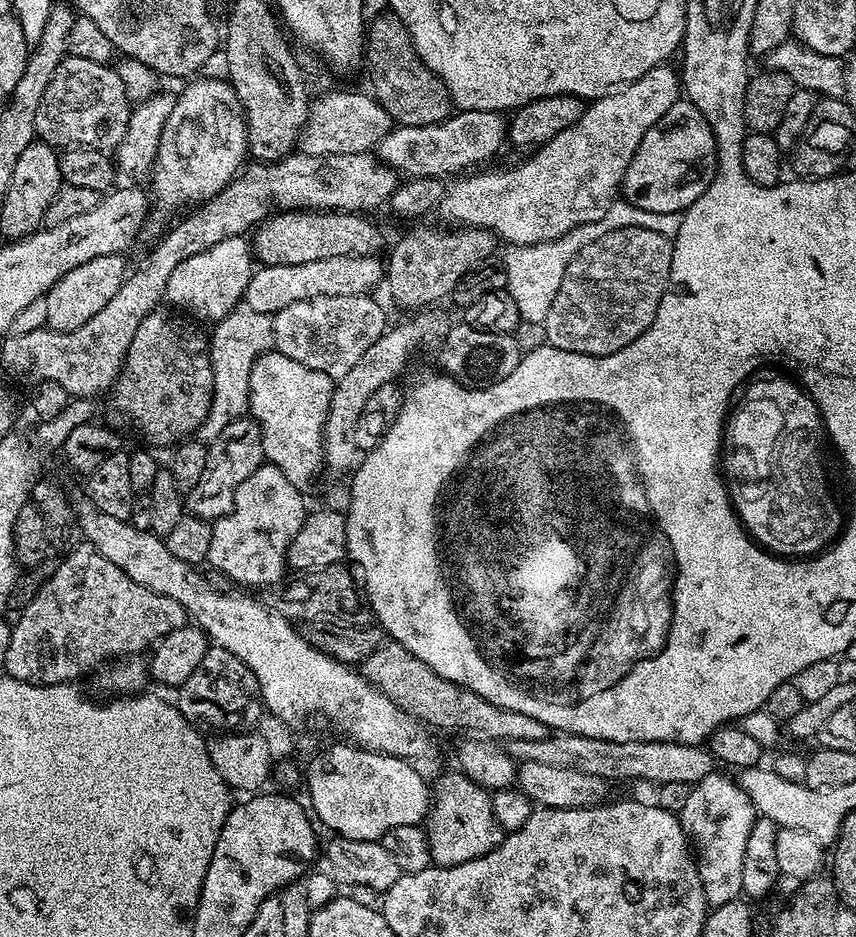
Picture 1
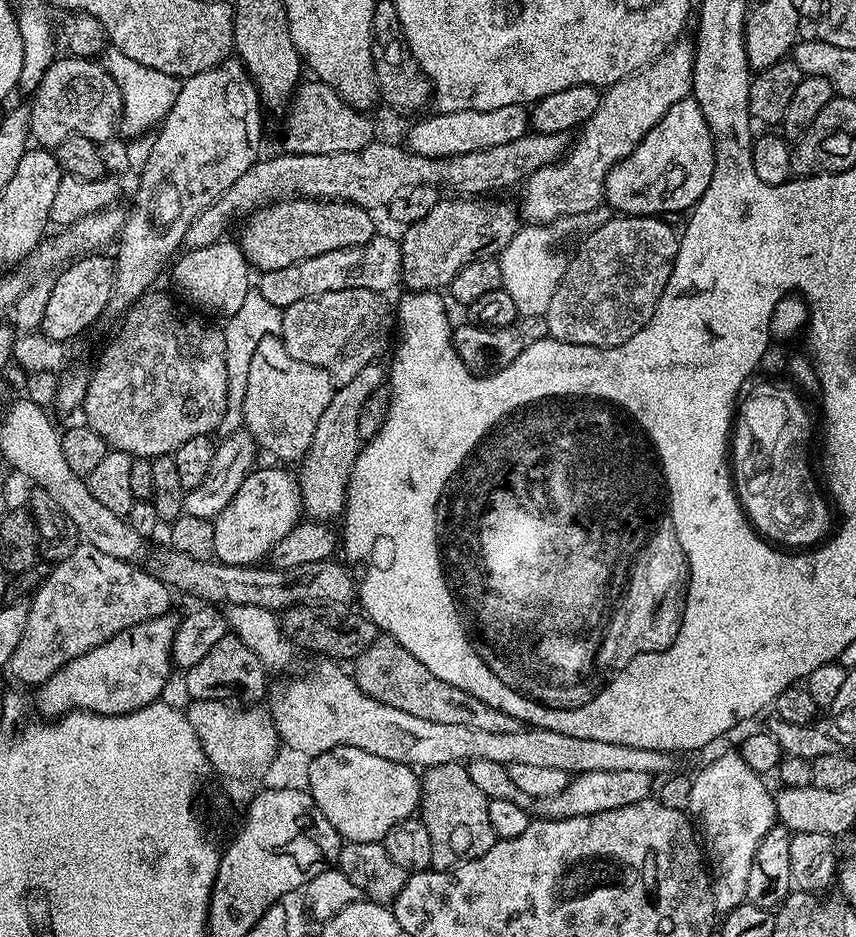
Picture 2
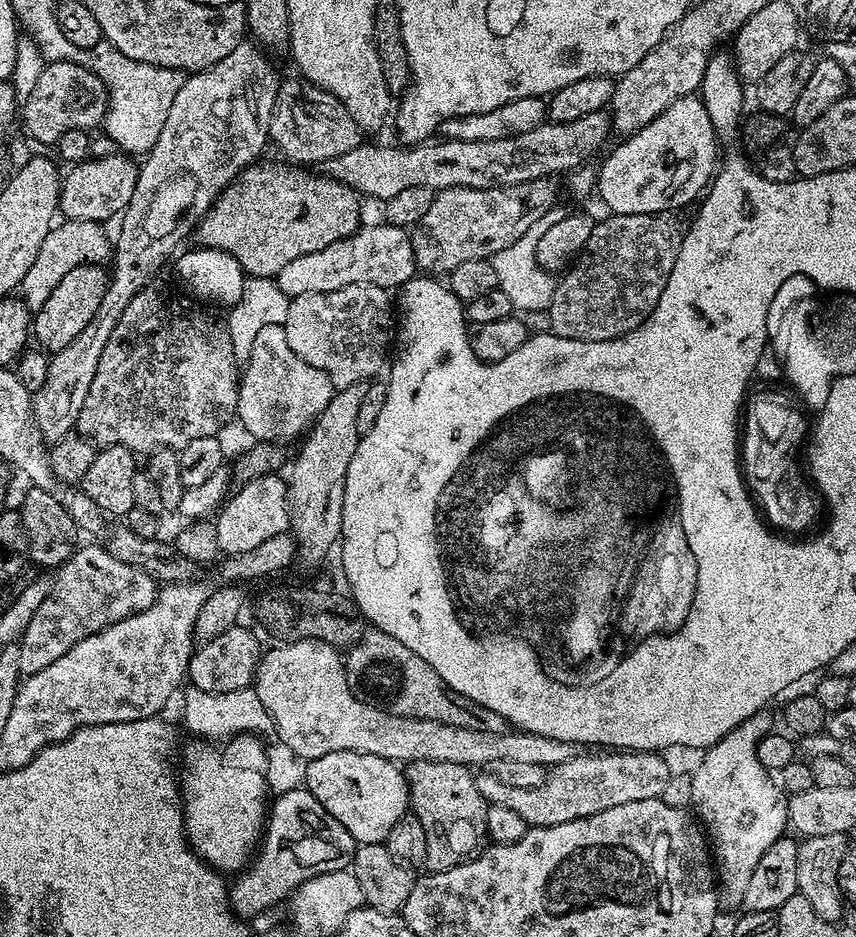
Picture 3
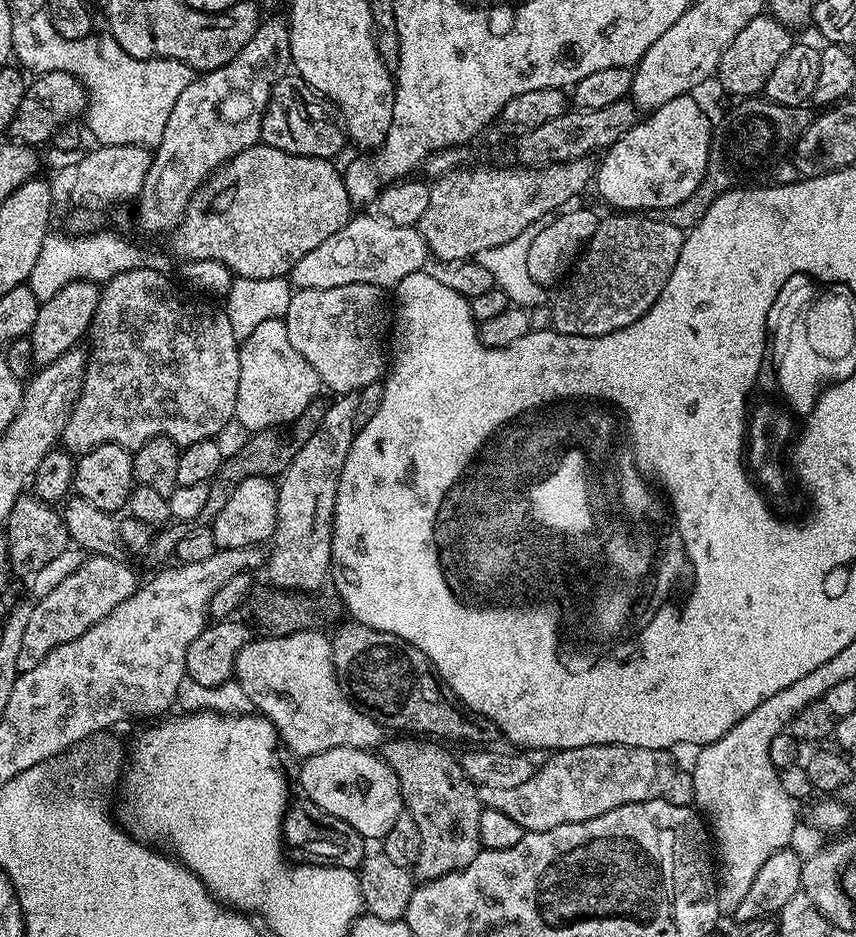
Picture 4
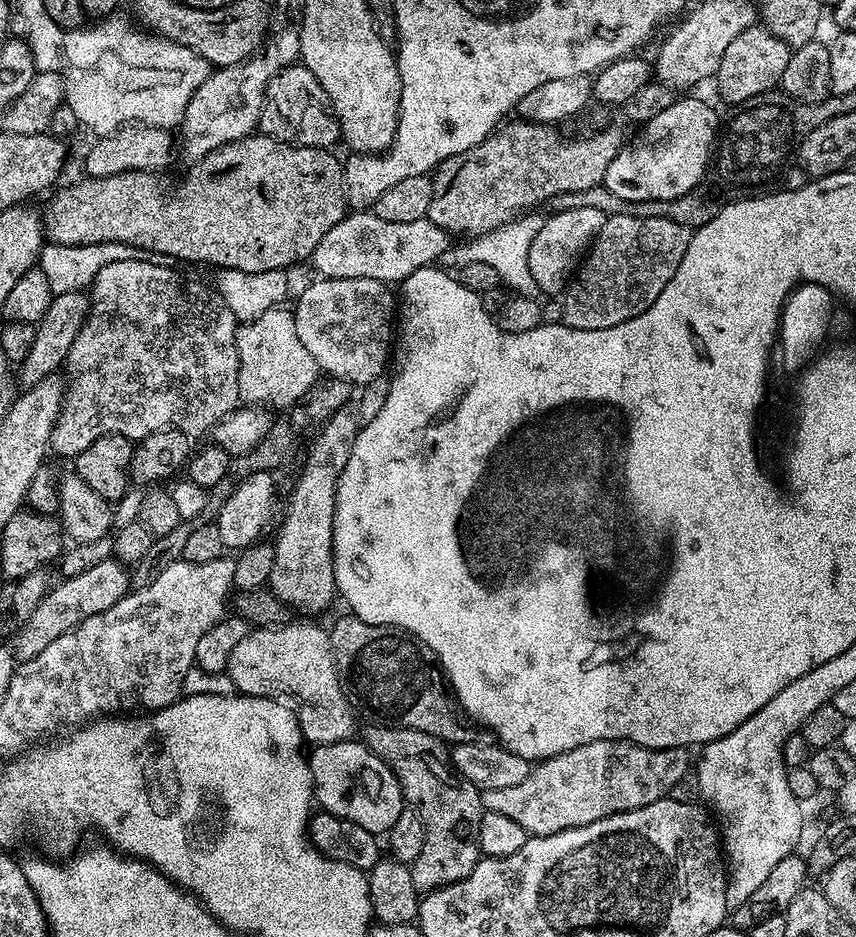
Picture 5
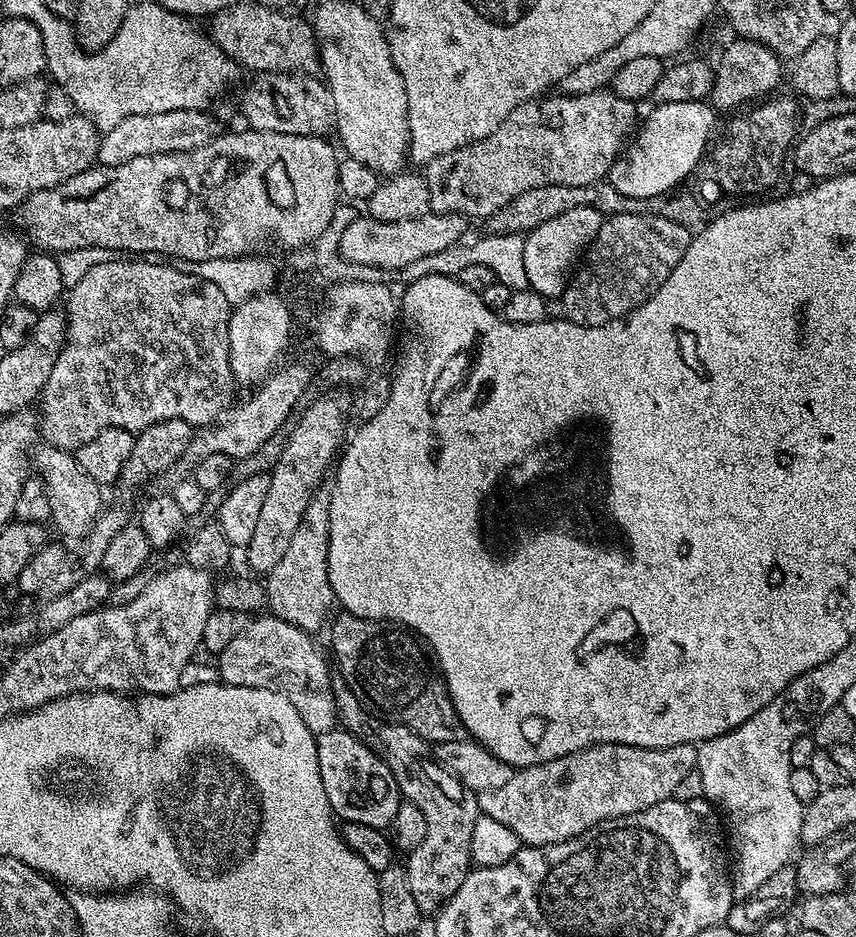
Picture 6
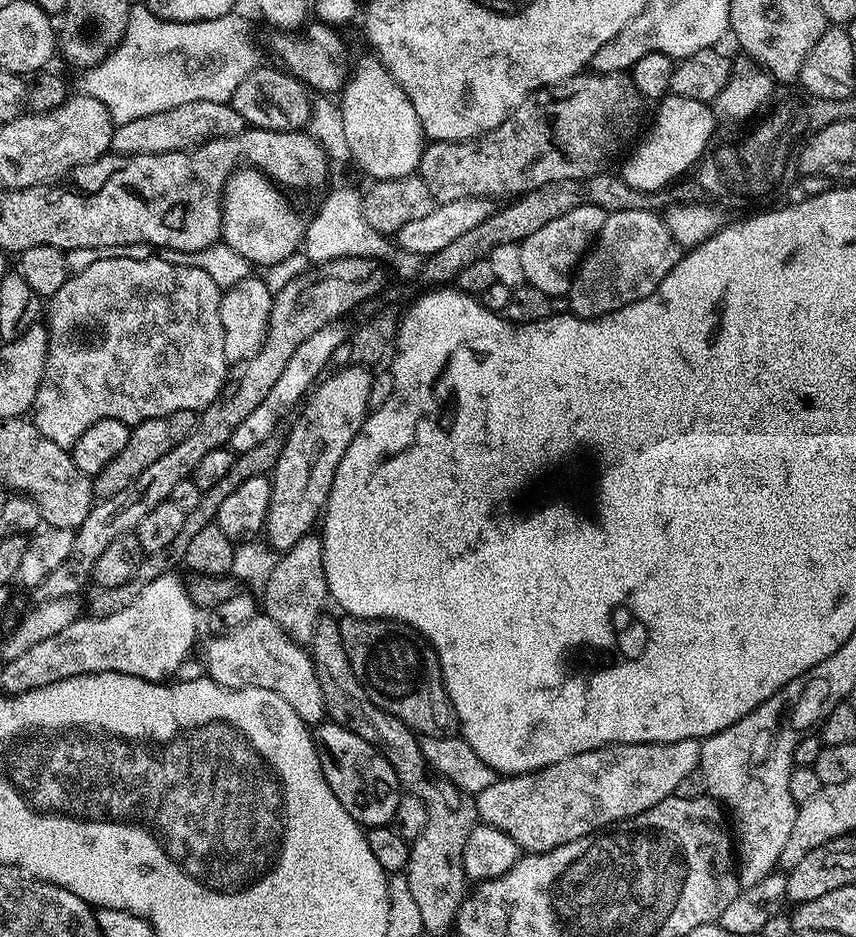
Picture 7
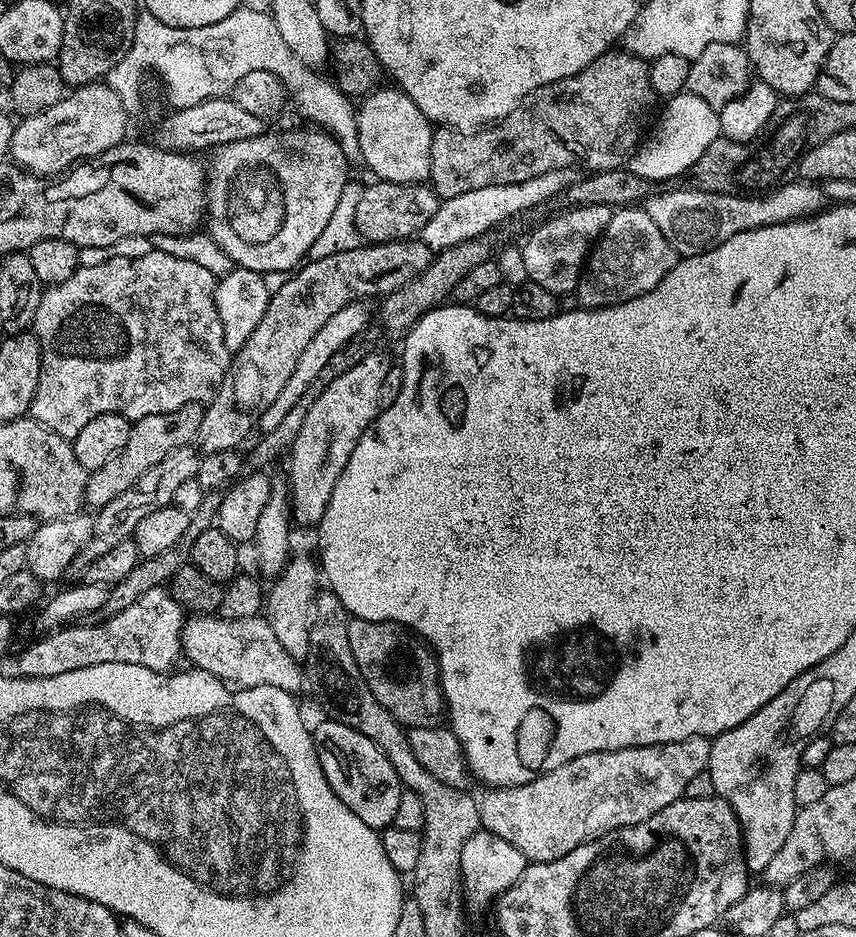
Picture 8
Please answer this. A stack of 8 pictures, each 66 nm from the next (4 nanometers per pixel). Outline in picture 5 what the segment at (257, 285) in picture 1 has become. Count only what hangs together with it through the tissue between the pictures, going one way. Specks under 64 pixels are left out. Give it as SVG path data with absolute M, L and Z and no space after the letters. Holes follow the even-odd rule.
M349 211L318 242L318 246L312 252L310 264L317 268L319 275L326 279L352 279L352 278L374 278L385 282L403 282L407 276L414 274L414 270L427 268L435 265L450 246L449 233L444 232L434 222L428 219L415 220L414 222L386 222L376 216L375 211L366 212Z

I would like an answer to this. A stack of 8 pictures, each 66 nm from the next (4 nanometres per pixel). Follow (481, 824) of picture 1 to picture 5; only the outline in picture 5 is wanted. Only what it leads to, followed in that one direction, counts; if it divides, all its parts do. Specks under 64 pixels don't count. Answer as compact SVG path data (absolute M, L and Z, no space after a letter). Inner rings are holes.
M380 724L366 729L363 739L369 750L382 762L386 762L398 785L399 795L408 799L405 801L419 812L424 823L422 854L418 854L410 866L417 893L427 894L466 878L482 859L478 842L482 811L481 789L463 779L453 768L445 741L422 730Z

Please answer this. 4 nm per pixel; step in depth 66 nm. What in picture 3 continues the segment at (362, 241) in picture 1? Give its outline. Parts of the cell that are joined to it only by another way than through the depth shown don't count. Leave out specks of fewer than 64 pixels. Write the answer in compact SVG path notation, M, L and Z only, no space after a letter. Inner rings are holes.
M257 162L240 171L240 175L217 196L208 211L200 217L194 229L195 243L202 248L213 248L238 258L238 266L248 276L274 278L294 258L302 254L314 254L314 250L326 250L326 246L342 238L352 236L361 227L361 197L350 186L331 180L326 174L315 176L315 171L291 162L264 164Z

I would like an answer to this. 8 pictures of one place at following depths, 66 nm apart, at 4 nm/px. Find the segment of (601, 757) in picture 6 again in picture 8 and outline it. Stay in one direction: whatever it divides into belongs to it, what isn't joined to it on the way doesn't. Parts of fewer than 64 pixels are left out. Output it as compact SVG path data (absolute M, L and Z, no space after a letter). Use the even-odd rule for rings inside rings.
M695 736L678 742L582 754L522 786L488 788L485 796L481 795L478 800L481 829L510 842L510 846L524 855L525 861L554 862L554 858L562 858L562 854L570 854L570 850L578 850L578 846L586 842L594 842L619 828L646 822L650 814L658 814L658 810L670 806L670 802L681 799L690 778L707 769L711 749L709 737Z

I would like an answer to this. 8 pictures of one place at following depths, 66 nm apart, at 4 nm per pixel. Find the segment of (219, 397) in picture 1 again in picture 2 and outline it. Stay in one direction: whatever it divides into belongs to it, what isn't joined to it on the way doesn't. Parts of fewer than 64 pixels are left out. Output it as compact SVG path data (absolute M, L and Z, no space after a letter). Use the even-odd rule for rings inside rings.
M249 291L246 302L240 309L227 317L223 325L224 342L226 344L226 386L228 387L228 410L220 422L219 431L227 434L237 431L242 424L244 399L246 398L246 378L250 378L250 358L254 358L254 350L258 350L258 342L262 338L279 333L283 322L283 311L278 306L266 302L259 291Z

